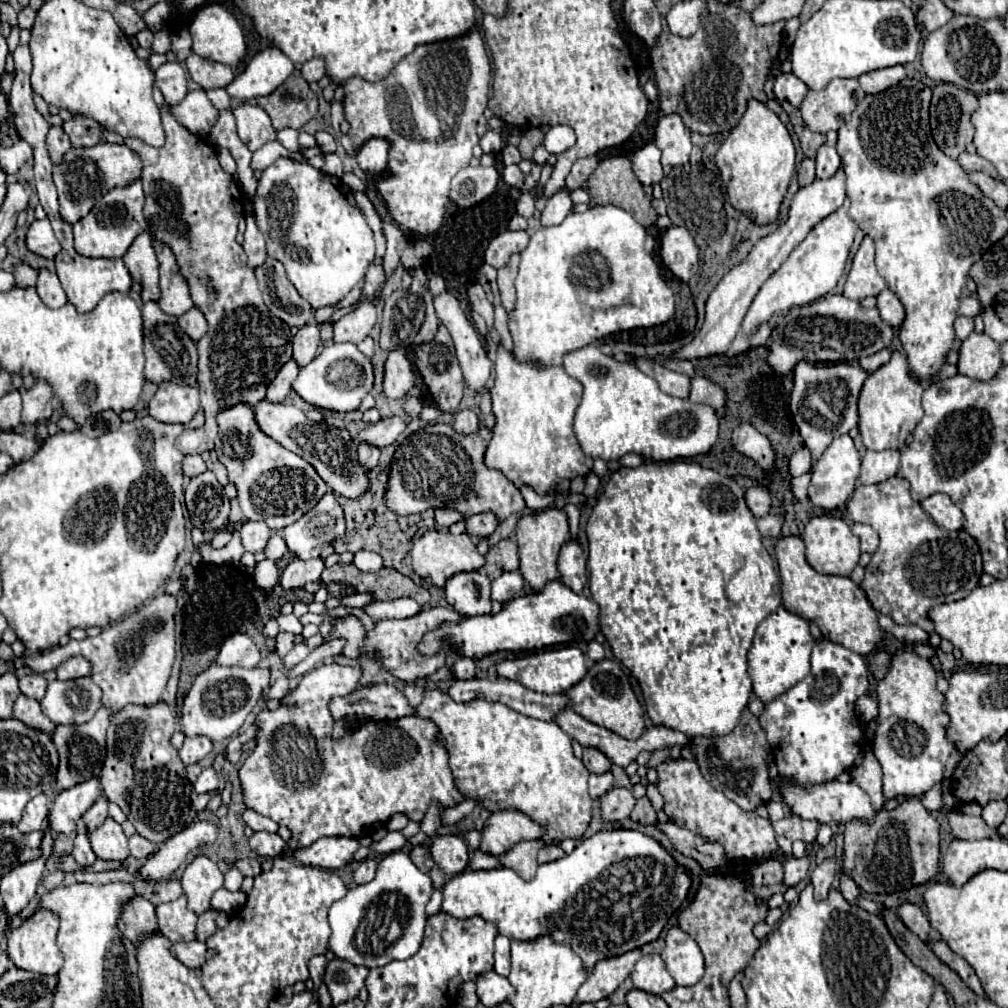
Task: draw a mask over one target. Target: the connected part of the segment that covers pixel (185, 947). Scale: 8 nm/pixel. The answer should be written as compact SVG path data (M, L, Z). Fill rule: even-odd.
M181 941L181 943L173 943L173 953L189 969L197 969L209 957L213 957L213 951L209 951L205 947L205 943L201 943L201 941L189 941L189 943L183 943Z

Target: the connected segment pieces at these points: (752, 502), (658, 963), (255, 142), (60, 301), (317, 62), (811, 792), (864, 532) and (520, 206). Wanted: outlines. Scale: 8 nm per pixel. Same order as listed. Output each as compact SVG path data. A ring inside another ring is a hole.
M757 485L747 489L745 499L747 499L747 507L757 519L765 517L771 511L771 491L767 485Z
M645 955L645 957L641 957L637 961L633 973L631 973L631 979L633 979L635 989L655 993L655 995L661 995L661 993L675 987L675 981L669 975L661 955Z
M243 103L233 111L233 115L237 121L237 135L247 145L249 151L257 151L267 141L275 139L271 119L259 105Z
M41 269L39 271L39 279L37 279L37 295L41 297L41 301L47 305L47 307L63 307L67 303L67 295L57 279L55 273L47 271L47 269Z
M311 59L311 61L303 63L301 65L301 75L305 77L307 83L319 81L325 75L325 63L323 63L323 59Z
M831 781L831 783L825 783L825 785L809 787L807 791L801 789L801 787L789 787L789 785L779 785L779 789L781 789L781 795L783 795L783 801L801 819L813 819L813 821L827 823L827 825L849 823L853 819L859 819L863 823L873 823L873 815L877 813L877 809L873 809L873 805L869 801L869 795L857 783Z
M853 523L851 531L861 539L861 551L863 553L875 553L875 549L879 547L879 535L873 527L863 525L863 523Z
M521 193L521 197L517 199L517 213L525 219L529 219L535 213L535 199L529 193Z

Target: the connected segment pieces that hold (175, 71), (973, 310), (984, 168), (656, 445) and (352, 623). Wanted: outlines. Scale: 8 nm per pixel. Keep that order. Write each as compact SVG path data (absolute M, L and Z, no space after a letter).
M167 61L157 69L157 87L161 89L165 101L173 107L187 95L187 75L177 61Z
M967 295L961 299L959 303L959 315L969 315L969 317L975 317L979 313L979 299L975 295Z
M961 153L959 155L959 159L957 159L961 165L963 165L963 169L967 169L967 171L981 171L981 173L987 173L987 175L991 175L991 177L999 177L997 175L997 171L995 171L995 167L987 161L987 159L983 159L983 157L979 157L979 155L971 155L971 153Z
M585 345L577 351L571 351L563 357L563 369L583 383L583 399L575 413L575 435L585 455L599 457L605 461L621 459L627 453L637 453L653 461L673 461L681 457L695 457L707 453L719 431L719 417L709 405L697 405L689 399L679 399L663 393L657 387L657 381L641 373L635 365L615 361L609 355L603 355L595 345Z
M347 615L345 619L339 619L329 635L325 637L325 641L333 641L333 639L345 639L345 647L343 647L343 655L349 659L359 657L359 645L365 637L365 625L361 623L359 617L355 615Z

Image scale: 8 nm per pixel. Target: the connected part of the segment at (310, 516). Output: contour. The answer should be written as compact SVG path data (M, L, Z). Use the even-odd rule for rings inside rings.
M325 493L321 501L299 521L283 529L285 543L299 559L319 557L321 549L345 535L345 517L333 493Z

